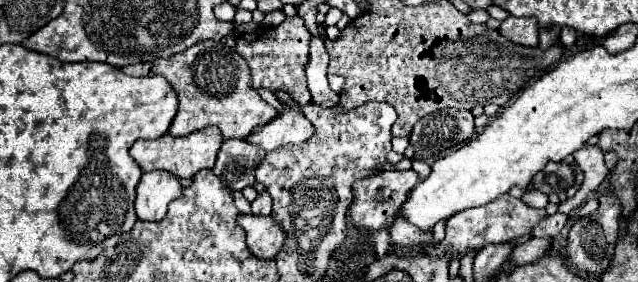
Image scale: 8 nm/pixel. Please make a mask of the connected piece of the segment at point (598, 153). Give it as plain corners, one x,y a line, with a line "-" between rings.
585,144
573,156
575,156
575,164
581,168
585,176
579,191
572,198
559,204
558,211
566,215
581,206
587,200
588,195
593,194
609,174
603,162
603,150
597,144
595,146

